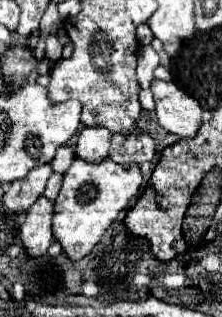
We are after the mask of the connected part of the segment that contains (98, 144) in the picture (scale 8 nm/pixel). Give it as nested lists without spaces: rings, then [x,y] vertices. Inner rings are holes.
[[[96,125],[96,129],[82,127],[78,135],[78,143],[76,143],[76,155],[86,161],[94,161],[94,163],[102,161],[104,157],[108,157],[110,137],[112,133],[108,133],[108,129],[100,125]]]

